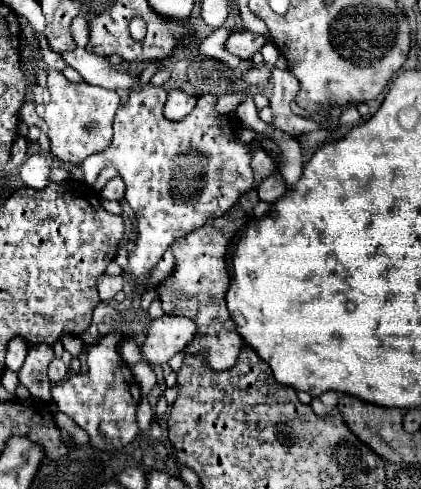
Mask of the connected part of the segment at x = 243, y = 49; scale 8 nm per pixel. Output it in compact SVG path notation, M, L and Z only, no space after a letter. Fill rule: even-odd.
M235 31L229 35L225 47L239 59L251 59L265 45L265 37L251 31Z

